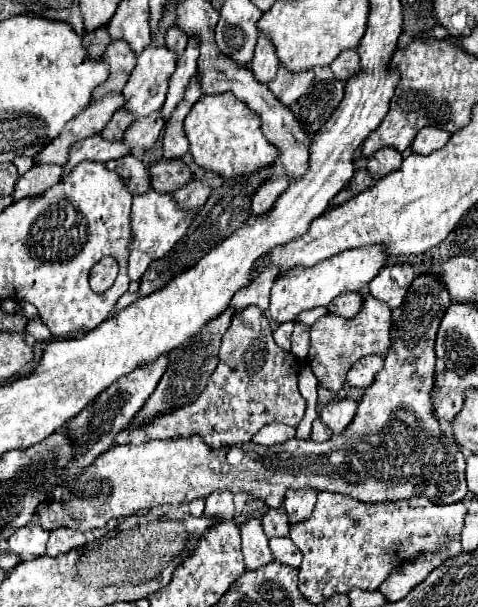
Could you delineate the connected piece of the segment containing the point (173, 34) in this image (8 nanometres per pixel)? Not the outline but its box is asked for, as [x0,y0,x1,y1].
[165,26,187,58]

